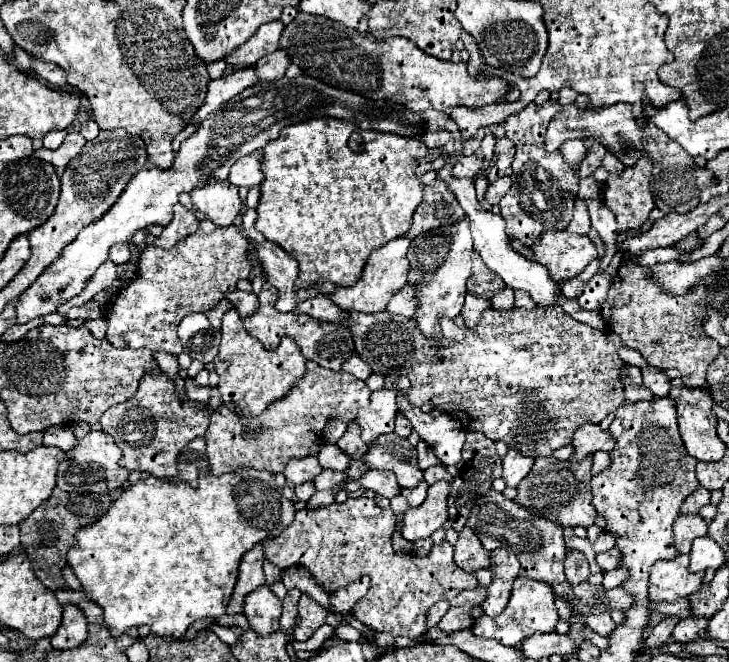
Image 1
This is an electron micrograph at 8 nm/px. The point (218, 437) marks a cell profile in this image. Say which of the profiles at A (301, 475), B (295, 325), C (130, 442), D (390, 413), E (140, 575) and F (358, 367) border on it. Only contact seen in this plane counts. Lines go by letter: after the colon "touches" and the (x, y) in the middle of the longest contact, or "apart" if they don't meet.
A: touches (294, 459)
B: touches (323, 366)
C: touches (208, 425)
D: touches (364, 407)
E: touches (242, 468)
F: touches (353, 375)

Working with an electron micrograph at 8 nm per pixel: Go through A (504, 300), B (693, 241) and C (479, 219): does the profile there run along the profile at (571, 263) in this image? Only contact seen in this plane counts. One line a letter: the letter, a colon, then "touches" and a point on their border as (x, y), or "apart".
A: apart
B: apart
C: touches (547, 271)

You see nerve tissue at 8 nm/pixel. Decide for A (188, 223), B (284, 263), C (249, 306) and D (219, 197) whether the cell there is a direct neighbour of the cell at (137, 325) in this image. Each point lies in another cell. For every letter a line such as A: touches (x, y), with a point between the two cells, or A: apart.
A: touches (178, 241)
B: touches (251, 251)
C: touches (230, 291)
D: touches (217, 224)

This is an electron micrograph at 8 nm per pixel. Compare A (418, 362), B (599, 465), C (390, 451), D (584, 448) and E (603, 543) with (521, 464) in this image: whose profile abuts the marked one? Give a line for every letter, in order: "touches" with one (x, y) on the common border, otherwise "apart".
A: touches (520, 452)
B: apart
C: apart
D: apart
E: apart

